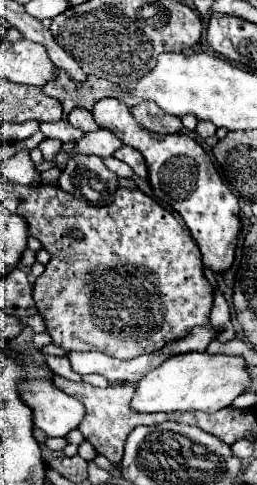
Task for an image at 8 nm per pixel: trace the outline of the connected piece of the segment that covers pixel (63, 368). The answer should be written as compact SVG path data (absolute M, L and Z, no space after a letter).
M43 353L45 361L47 365L52 369L53 373L56 375L60 375L68 380L79 382L82 380L81 375L75 373L71 368L70 365L67 363L68 356L53 356L53 355L46 355Z

